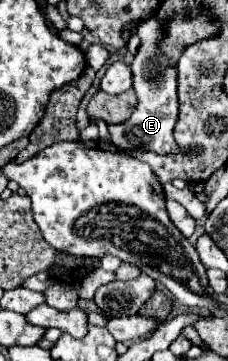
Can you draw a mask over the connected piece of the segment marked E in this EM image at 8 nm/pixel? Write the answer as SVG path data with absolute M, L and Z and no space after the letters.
M156 17L138 25L136 33L142 39L142 47L134 55L134 61L130 67L134 75L134 91L138 97L138 105L134 107L134 113L130 115L128 121L108 127L112 135L112 143L122 151L142 149L142 151L154 151L157 154L191 153L191 150L181 150L172 137L172 129L178 117L178 93L176 93L178 81L176 81L176 69L170 67L168 57L158 47L162 29Z

